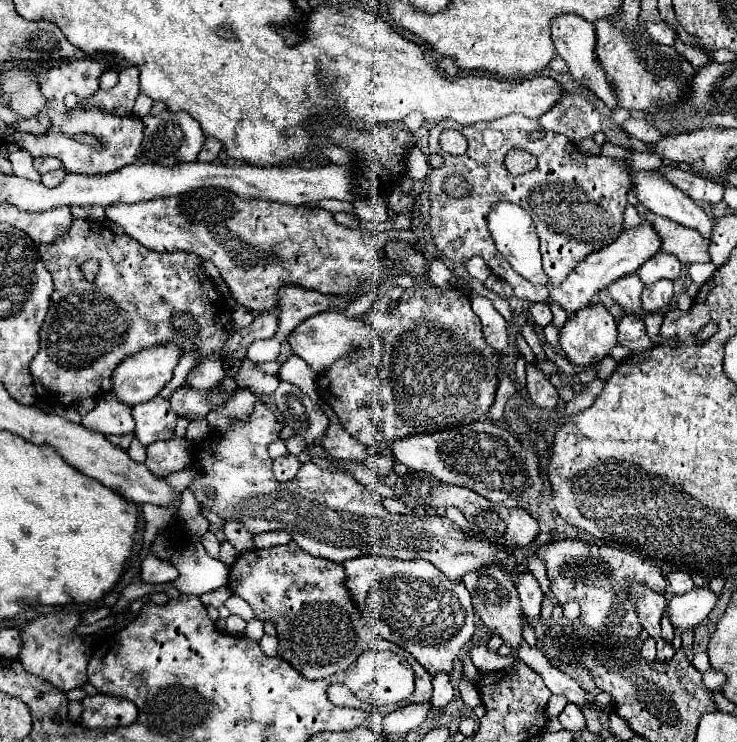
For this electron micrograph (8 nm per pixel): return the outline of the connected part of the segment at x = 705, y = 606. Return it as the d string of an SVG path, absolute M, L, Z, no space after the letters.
M694 586L690 592L674 596L668 604L670 622L682 632L696 628L716 606L718 596L708 586Z

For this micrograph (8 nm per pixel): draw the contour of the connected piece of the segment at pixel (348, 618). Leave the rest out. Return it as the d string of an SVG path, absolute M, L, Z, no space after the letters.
M294 540L286 546L272 546L264 550L250 550L238 556L236 564L230 568L230 590L244 598L258 620L270 620L276 624L280 648L278 656L296 668L304 678L318 680L330 674L346 670L360 654L376 648L376 634L368 628L360 616L360 622L352 622L352 612L348 612L348 588L346 588L344 566L326 558L316 558L304 552Z

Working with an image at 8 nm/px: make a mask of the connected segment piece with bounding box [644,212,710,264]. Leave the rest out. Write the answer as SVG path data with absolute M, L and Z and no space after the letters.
M644 212L644 218L660 234L664 252L672 252L674 256L678 256L678 260L682 264L710 262L710 254L708 254L710 242L706 238L702 238L702 234L698 230L686 228L682 224L674 224L672 220L656 216L652 212Z

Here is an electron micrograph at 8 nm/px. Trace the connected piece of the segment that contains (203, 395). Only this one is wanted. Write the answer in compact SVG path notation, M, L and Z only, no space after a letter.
M182 386L172 394L170 404L172 404L174 412L178 412L178 416L192 420L198 416L206 416L212 410L208 404L208 394L210 394L210 390L208 392L196 392L190 386Z

